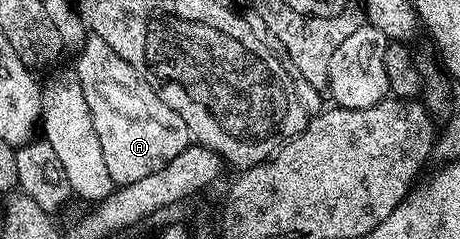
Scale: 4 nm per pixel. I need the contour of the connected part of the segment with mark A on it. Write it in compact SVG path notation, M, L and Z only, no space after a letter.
M90 34L80 47L75 70L82 82L91 121L99 135L107 170L114 184L143 181L143 177L159 173L163 165L191 146L191 136L187 125L183 125L183 117L171 110L152 85L135 73L135 69L131 69L131 65L127 65L127 61L107 45L107 41Z

